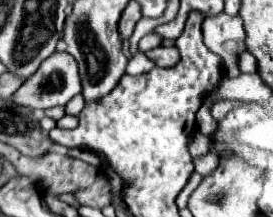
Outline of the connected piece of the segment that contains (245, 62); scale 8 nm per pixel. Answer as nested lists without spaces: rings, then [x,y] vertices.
[[[244,51],[239,56],[238,66],[241,73],[254,73],[257,72],[257,61],[255,57],[248,51]]]

